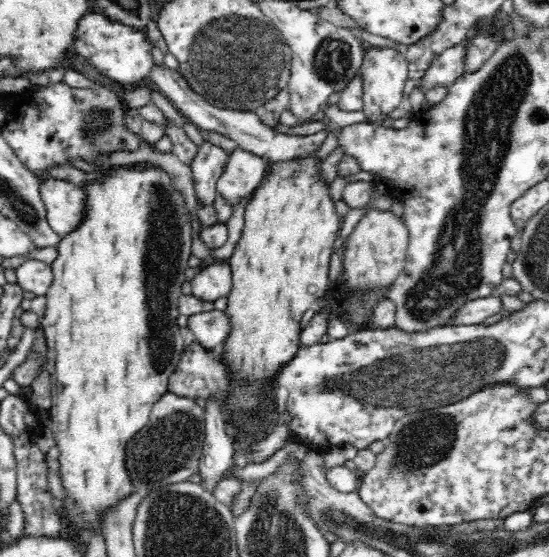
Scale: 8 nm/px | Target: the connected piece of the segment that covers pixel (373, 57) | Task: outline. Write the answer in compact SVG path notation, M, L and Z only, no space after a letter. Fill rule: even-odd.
M364 43L364 58L359 71L364 94L364 112L370 116L370 122L378 122L384 119L391 111L394 111L403 99L404 86L409 79L409 63L404 50L396 48L374 46Z

